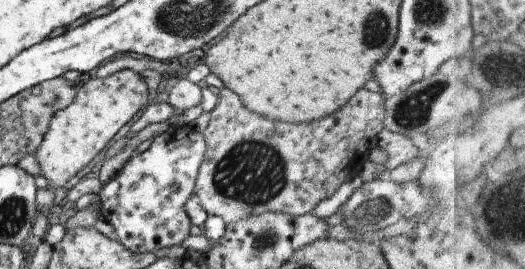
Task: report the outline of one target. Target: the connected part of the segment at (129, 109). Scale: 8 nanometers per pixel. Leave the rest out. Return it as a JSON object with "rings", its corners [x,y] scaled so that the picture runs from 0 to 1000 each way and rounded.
{"rings":[[[232,260],[204,290],[183,290],[177,279],[162,286],[162,309],[145,327],[145,361],[135,387],[110,409],[93,457],[91,487],[80,532],[67,561],[67,587],[76,651],[91,673],[95,703],[120,695],[137,658],[145,654],[168,606],[179,595],[210,517],[232,476],[265,409],[274,409],[295,357],[284,338],[270,275],[253,260]]]}

